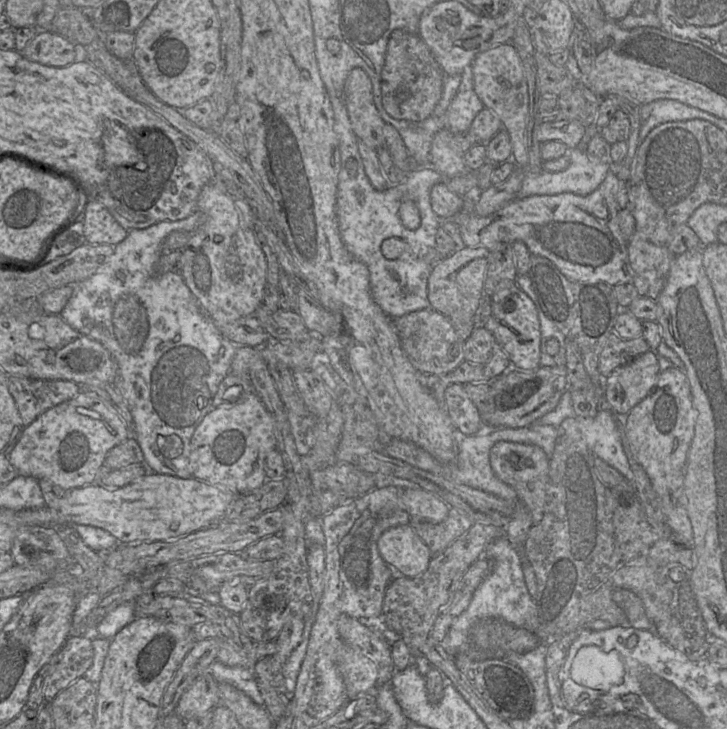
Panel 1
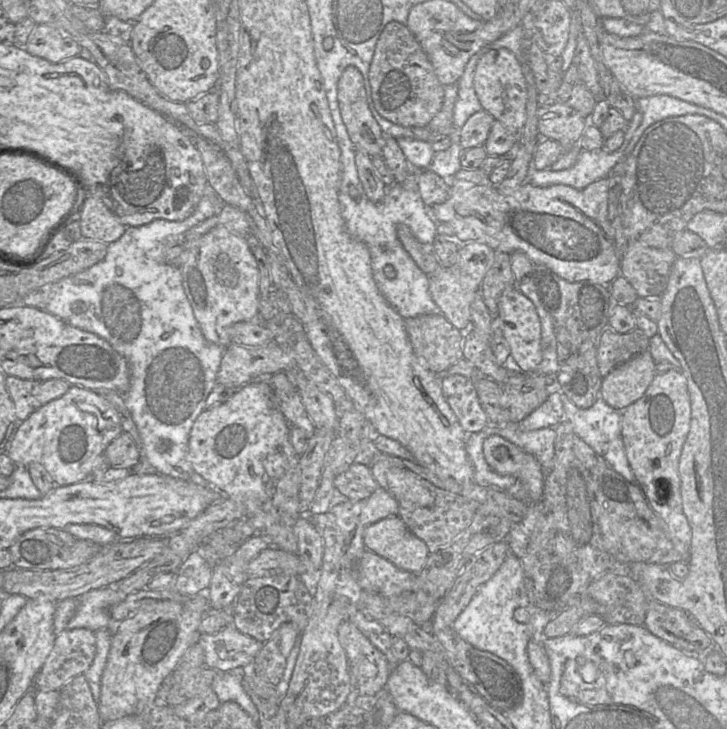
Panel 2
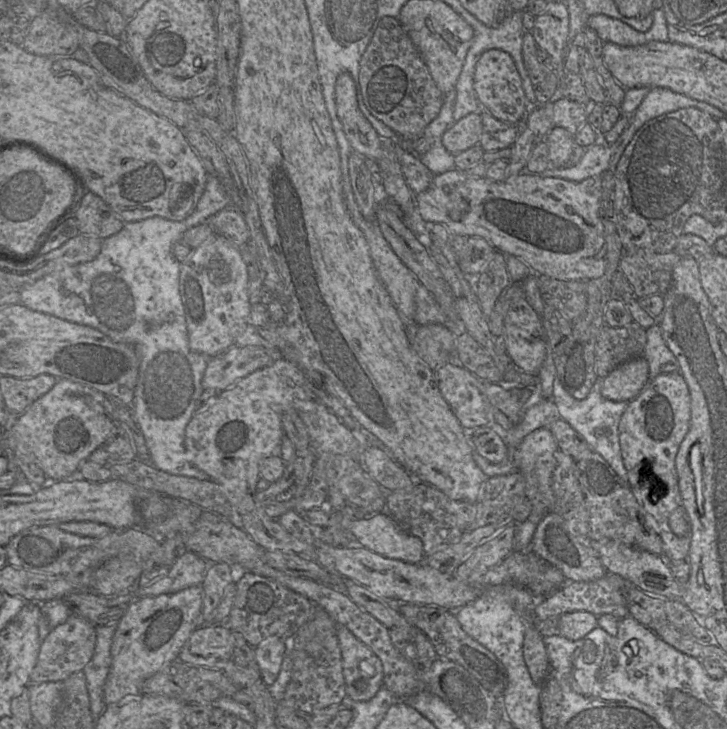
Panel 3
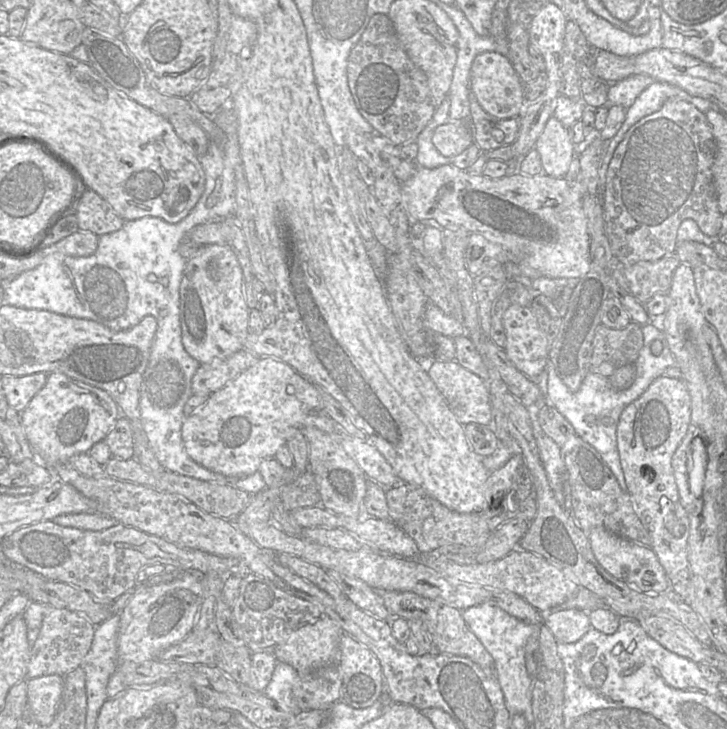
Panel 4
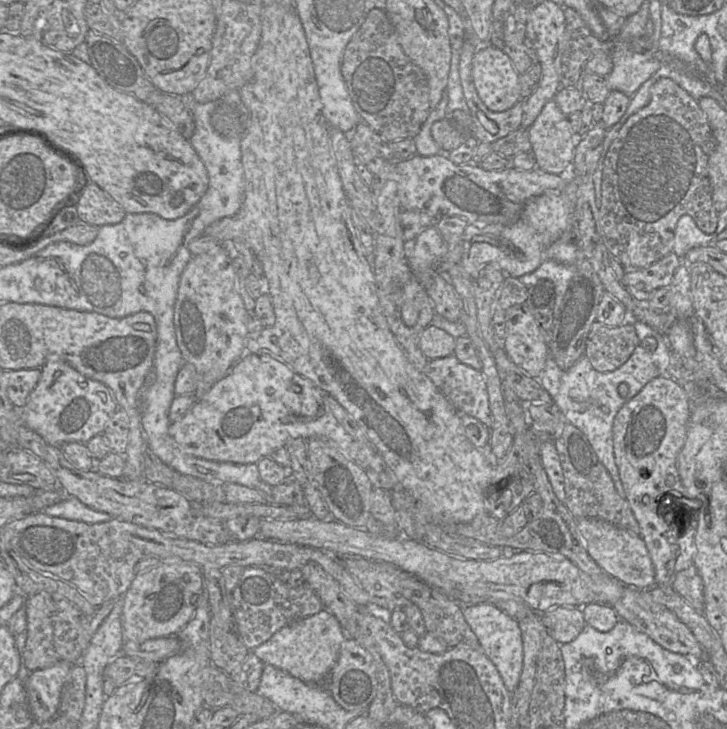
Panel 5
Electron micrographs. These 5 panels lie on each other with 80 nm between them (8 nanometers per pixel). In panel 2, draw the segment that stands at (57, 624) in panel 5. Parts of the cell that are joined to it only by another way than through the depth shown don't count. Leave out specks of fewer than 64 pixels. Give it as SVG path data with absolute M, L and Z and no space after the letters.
M86 628L64 629L34 679L35 690L57 690L73 677L84 674L96 652L95 633Z

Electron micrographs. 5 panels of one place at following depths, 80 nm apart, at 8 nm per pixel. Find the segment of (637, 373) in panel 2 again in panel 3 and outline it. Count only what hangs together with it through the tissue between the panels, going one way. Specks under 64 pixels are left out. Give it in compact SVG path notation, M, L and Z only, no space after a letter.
M640 356L617 366L603 378L601 394L614 402L630 402L645 389L649 381L648 362Z

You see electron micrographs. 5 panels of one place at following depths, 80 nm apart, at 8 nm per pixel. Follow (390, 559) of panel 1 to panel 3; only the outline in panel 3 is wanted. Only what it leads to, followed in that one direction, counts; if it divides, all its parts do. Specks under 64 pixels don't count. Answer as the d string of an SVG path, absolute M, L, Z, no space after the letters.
M387 512L377 513L370 519L352 521L349 526L349 532L353 535L360 547L386 558L417 564L422 562L425 557L422 541L402 529Z

